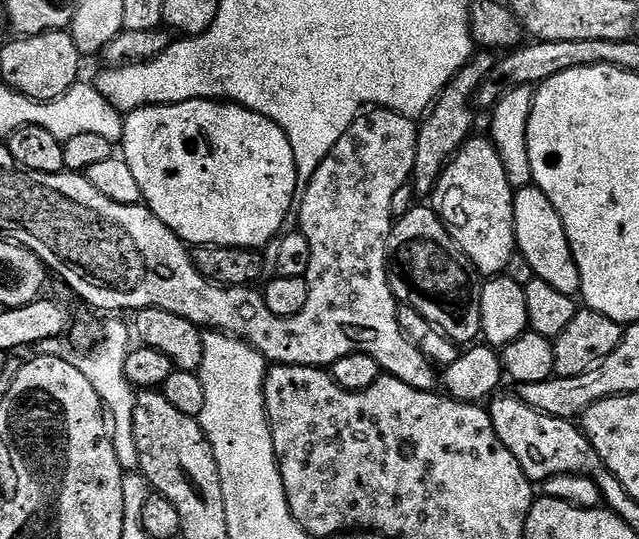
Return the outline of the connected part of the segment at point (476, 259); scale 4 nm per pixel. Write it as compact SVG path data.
M471 136L446 165L433 192L433 197L438 198L439 218L479 275L505 275L508 260L516 252L514 191L493 141L486 136Z

